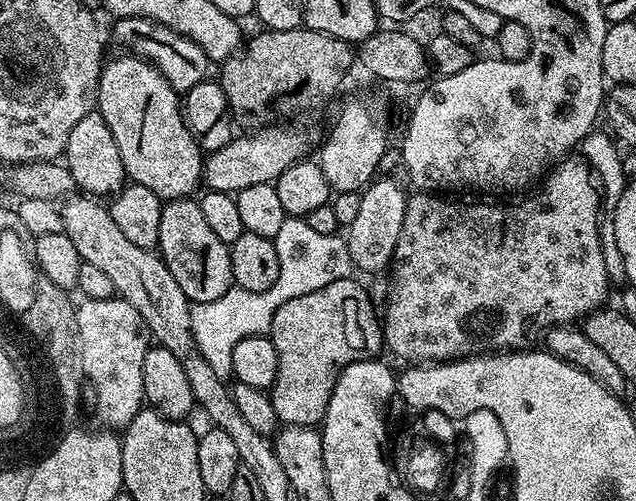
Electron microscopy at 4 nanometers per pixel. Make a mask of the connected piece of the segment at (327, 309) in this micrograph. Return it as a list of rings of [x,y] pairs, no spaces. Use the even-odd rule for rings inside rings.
[[[355,278],[329,282],[313,294],[301,294],[301,298],[289,298],[277,314],[273,314],[269,333],[273,346],[277,346],[277,378],[269,389],[269,397],[280,425],[305,426],[318,425],[329,406],[333,386],[339,377],[339,371],[358,360],[375,360],[378,352],[384,351],[383,324],[375,317],[375,308],[371,305],[371,296],[355,281]]]

